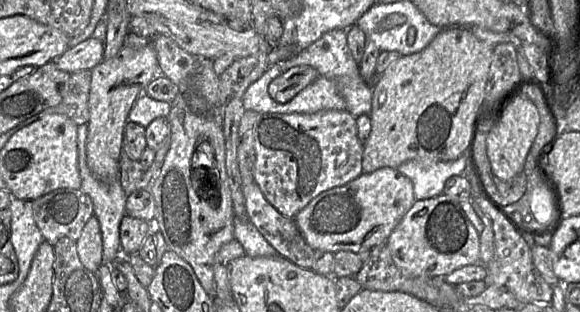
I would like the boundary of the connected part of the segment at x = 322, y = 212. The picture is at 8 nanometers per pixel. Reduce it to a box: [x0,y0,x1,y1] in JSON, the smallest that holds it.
[294,167,416,252]

